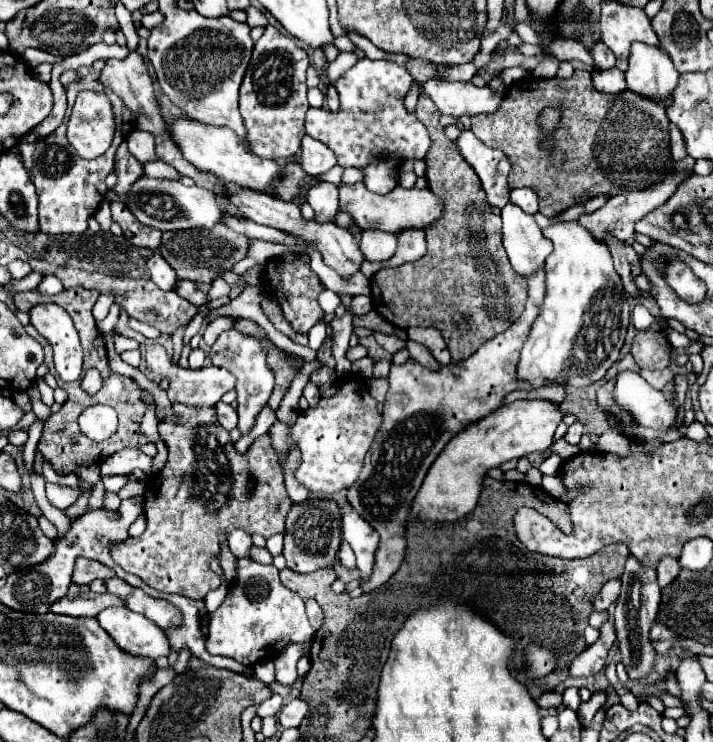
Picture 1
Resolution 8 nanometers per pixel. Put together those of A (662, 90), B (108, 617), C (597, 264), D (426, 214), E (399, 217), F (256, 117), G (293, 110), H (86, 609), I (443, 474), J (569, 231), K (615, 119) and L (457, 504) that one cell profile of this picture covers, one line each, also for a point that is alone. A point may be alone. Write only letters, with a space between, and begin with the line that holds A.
A
B
C J
D E
F G
H
I L
K

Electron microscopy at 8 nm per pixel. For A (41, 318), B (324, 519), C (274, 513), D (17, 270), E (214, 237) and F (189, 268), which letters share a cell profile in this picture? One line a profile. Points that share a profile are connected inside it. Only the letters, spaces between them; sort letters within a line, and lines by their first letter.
A
B
C
D
E F

